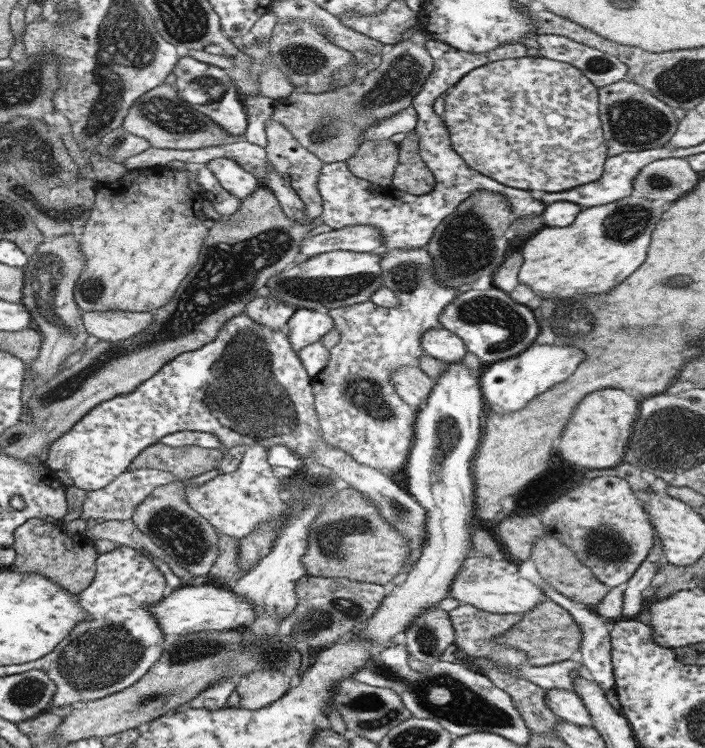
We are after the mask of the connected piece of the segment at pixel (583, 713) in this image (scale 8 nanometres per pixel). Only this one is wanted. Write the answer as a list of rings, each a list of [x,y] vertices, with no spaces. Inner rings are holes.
[[[548,689],[545,694],[545,703],[556,717],[582,728],[594,728],[588,709],[574,691]]]

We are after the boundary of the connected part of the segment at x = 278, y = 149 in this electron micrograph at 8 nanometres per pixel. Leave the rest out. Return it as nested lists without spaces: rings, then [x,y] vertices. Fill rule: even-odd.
[[[270,115],[266,123],[264,123],[268,144],[266,144],[267,163],[274,167],[274,171],[280,177],[290,182],[298,196],[302,199],[305,206],[306,216],[311,220],[321,216],[323,208],[322,195],[318,190],[318,177],[320,177],[321,169],[324,164],[315,154],[308,149],[303,148],[284,125],[274,121],[274,116]]]

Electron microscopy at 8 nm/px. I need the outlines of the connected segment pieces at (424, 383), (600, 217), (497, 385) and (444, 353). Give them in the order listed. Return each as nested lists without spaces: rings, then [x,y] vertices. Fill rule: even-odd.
[[[419,366],[400,367],[392,373],[394,390],[402,400],[416,410],[420,410],[420,406],[427,401],[427,396],[434,385],[436,380],[430,379]]]
[[[636,194],[610,204],[583,208],[574,224],[544,228],[522,246],[524,264],[518,272],[518,282],[534,288],[534,294],[542,298],[610,292],[644,262],[650,234],[666,208],[670,204],[664,200],[648,200]]]
[[[532,343],[524,352],[508,360],[498,360],[483,367],[479,378],[483,401],[492,411],[502,414],[520,410],[539,394],[567,380],[578,368],[578,364],[585,360],[585,356],[586,353],[581,348],[574,348],[574,345]]]
[[[442,327],[425,330],[421,338],[424,355],[441,361],[462,361],[467,352],[464,341],[457,335]]]

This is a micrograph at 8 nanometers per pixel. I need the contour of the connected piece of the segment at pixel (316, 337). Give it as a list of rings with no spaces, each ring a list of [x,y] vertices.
[[[297,309],[284,329],[288,332],[293,351],[299,353],[305,346],[320,341],[333,326],[328,311]]]

